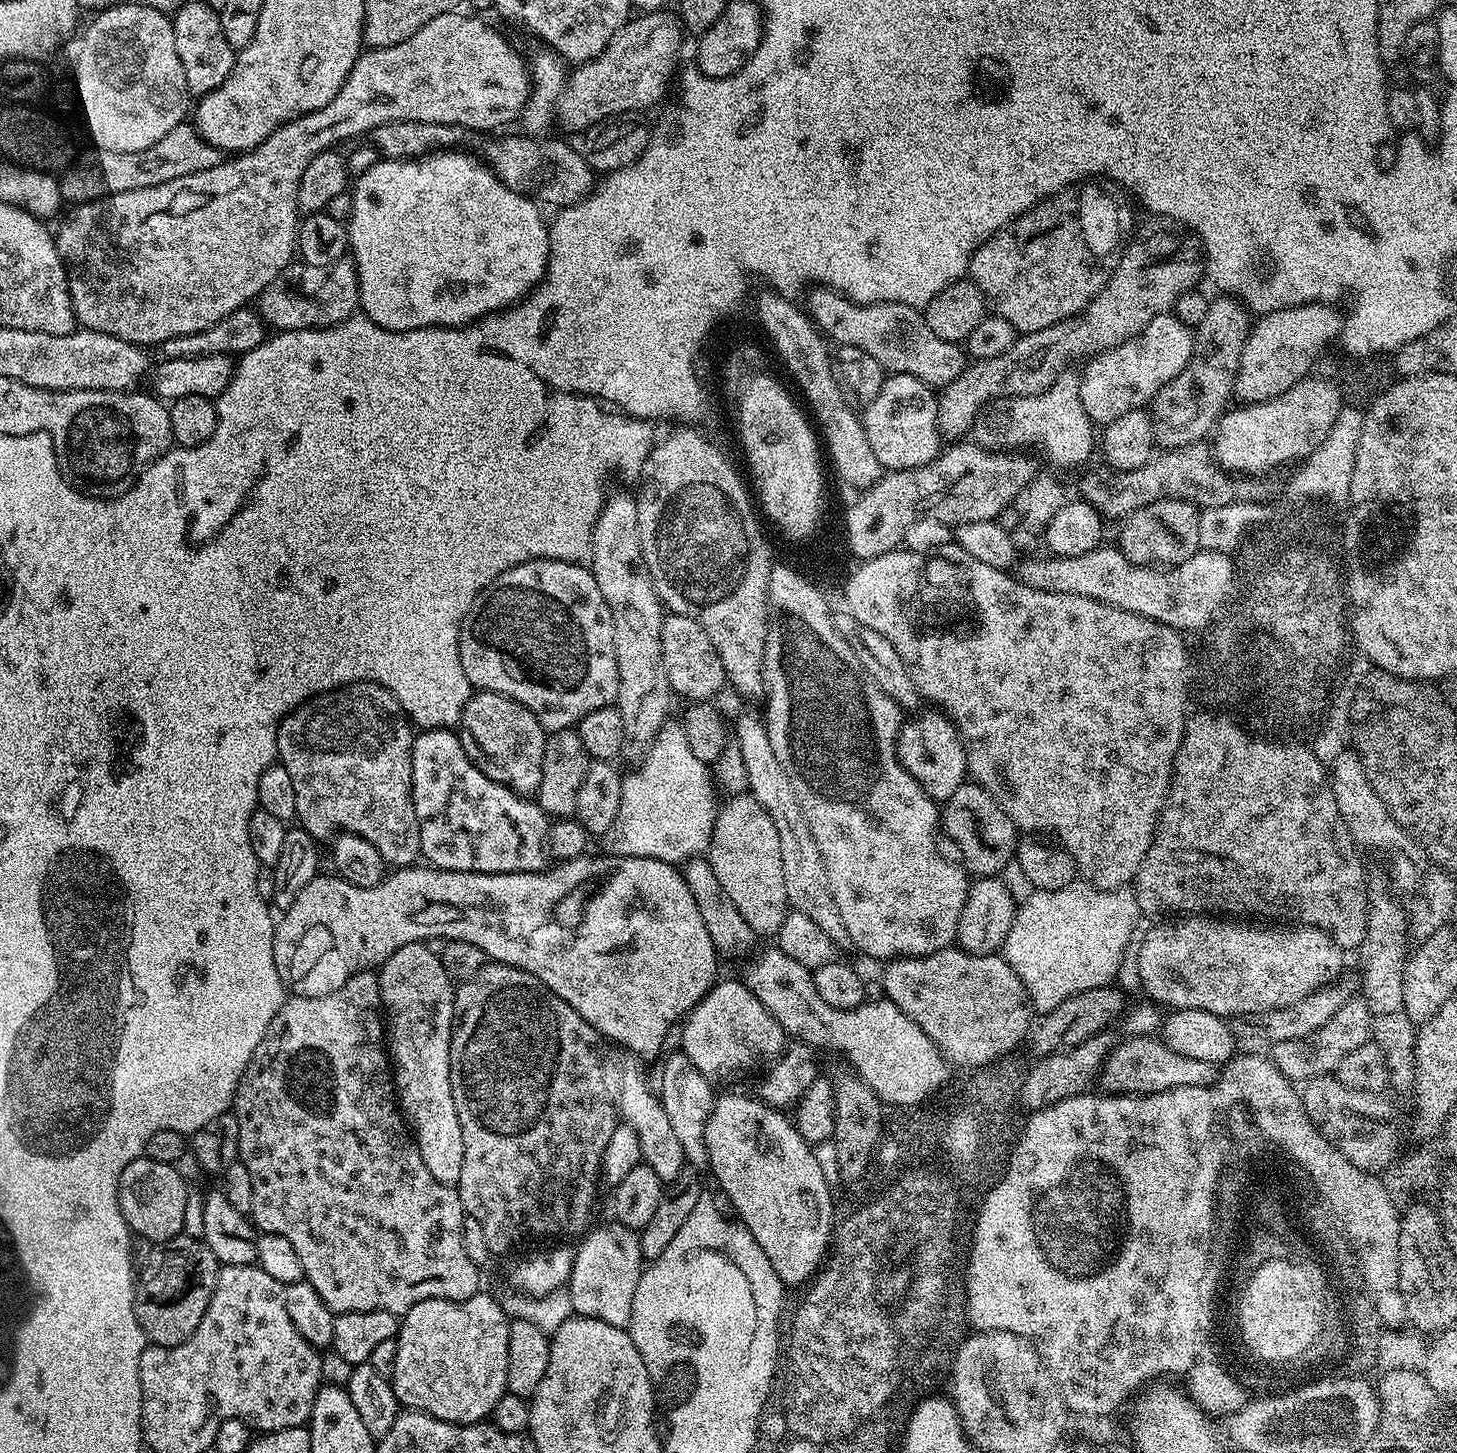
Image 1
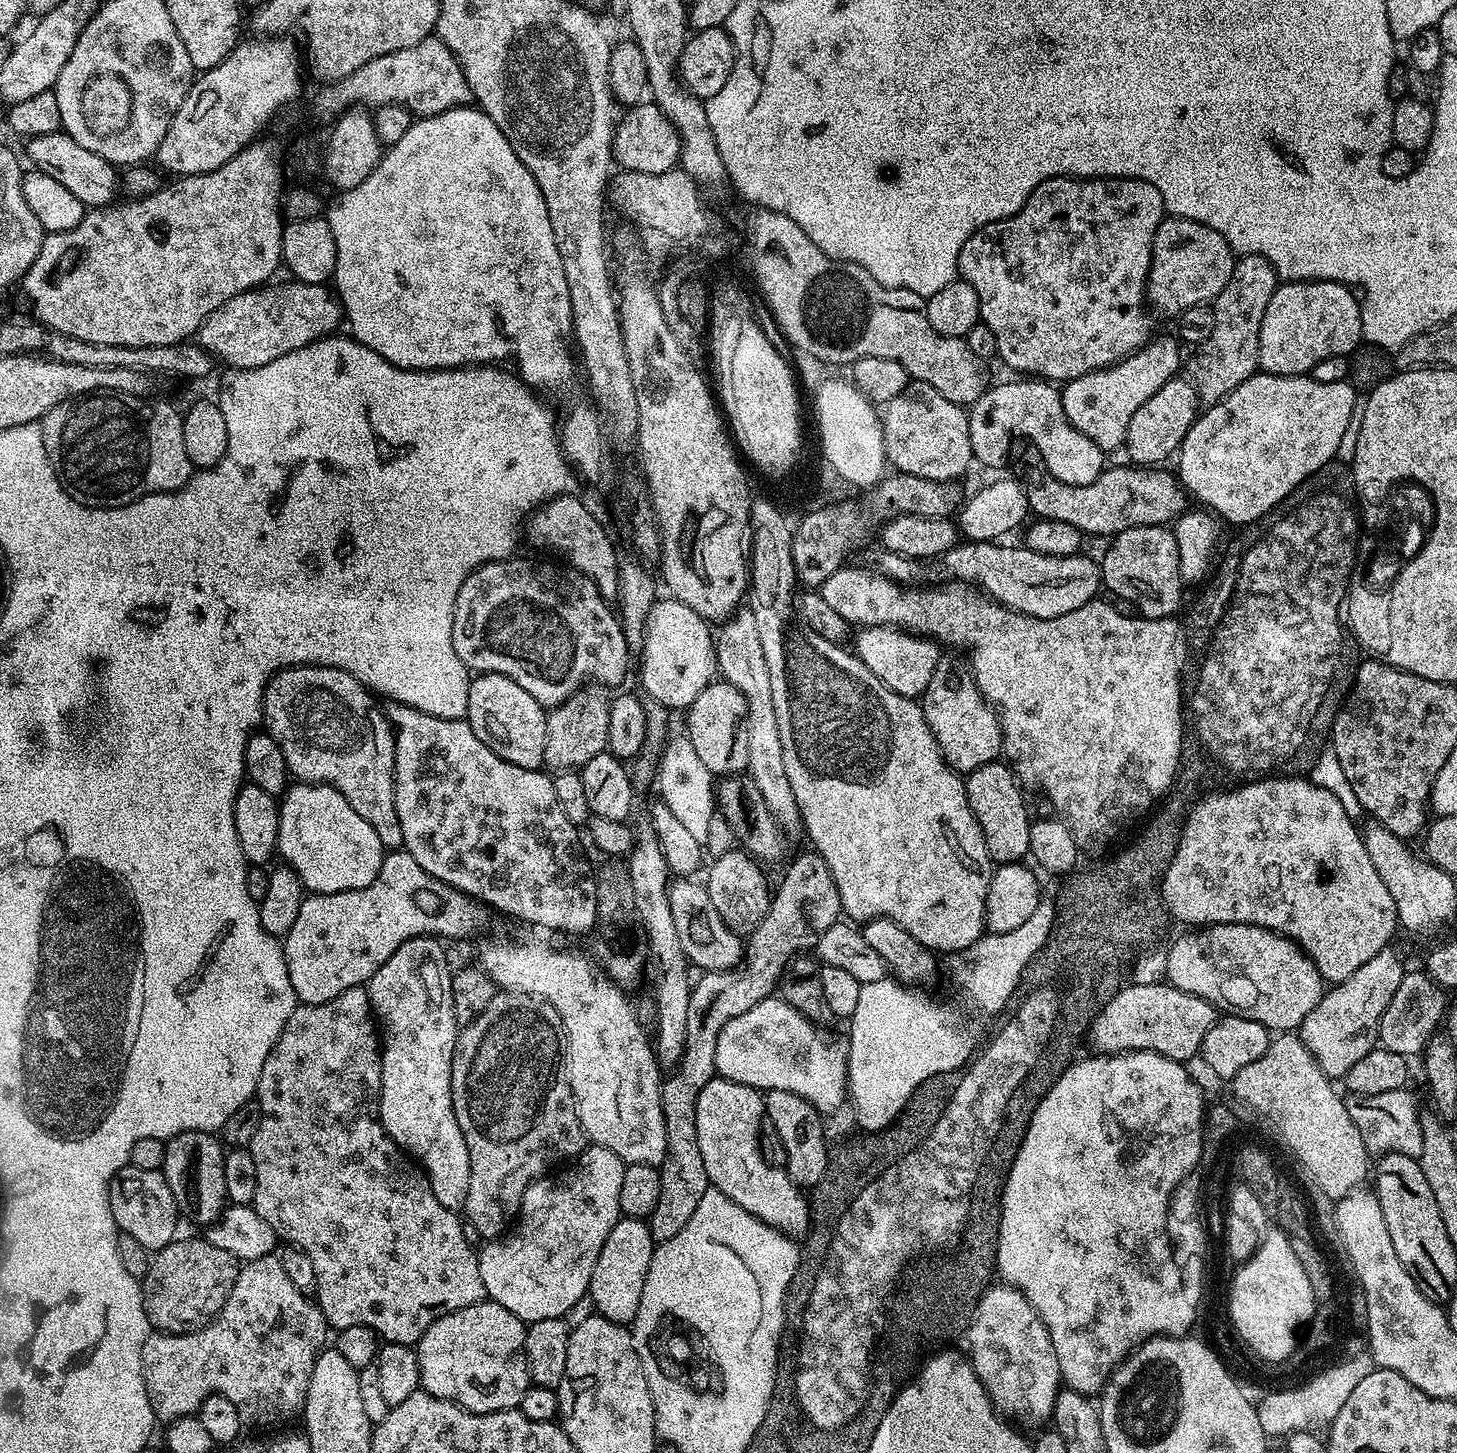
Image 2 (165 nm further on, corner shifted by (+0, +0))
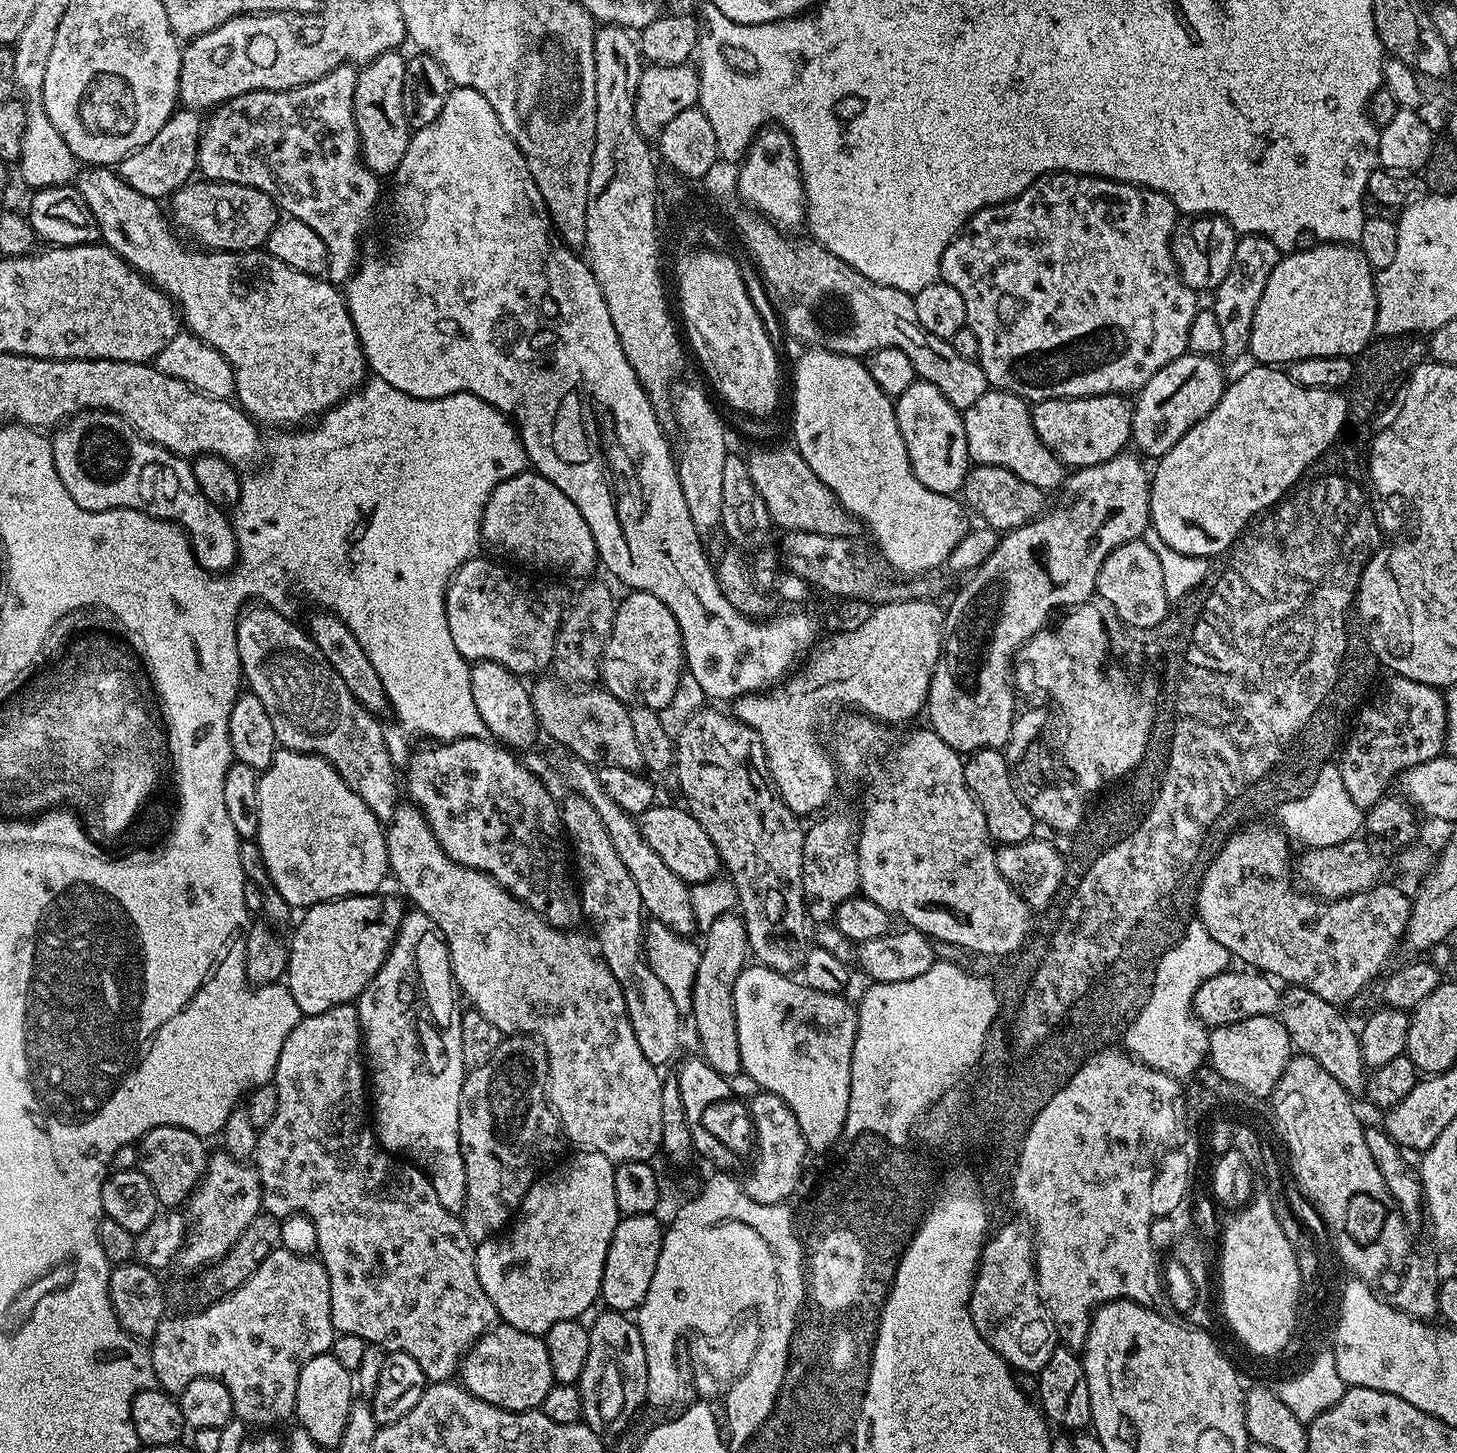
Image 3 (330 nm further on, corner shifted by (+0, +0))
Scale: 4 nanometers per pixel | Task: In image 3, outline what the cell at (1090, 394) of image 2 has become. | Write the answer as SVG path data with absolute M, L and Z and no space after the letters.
M1123 395L1079 396L1038 400L1031 405L1038 438L1069 469L1098 466L1129 447L1132 438L1132 404Z

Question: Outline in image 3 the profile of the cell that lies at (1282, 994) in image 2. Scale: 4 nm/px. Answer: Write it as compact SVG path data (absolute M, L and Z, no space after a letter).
M1295 986L1287 991L1280 1002L1278 1019L1286 1026L1293 1049L1301 1056L1314 1058L1314 1062L1318 1062L1318 1066L1322 1066L1334 1082L1341 1084L1349 1096L1363 1097L1366 1092L1366 1069L1357 1029L1348 1025L1347 1018L1340 1013L1343 1011L1337 1005L1318 998L1318 994Z

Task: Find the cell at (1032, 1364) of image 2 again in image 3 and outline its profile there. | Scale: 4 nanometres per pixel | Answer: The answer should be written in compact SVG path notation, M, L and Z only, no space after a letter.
M1004 1224L991 1233L980 1253L980 1267L976 1269L968 1308L972 1311L974 1326L978 1326L978 1334L986 1338L988 1345L1006 1363L1017 1373L1039 1374L1058 1347L1058 1337L1039 1293L1033 1237L1029 1229L1020 1224Z

